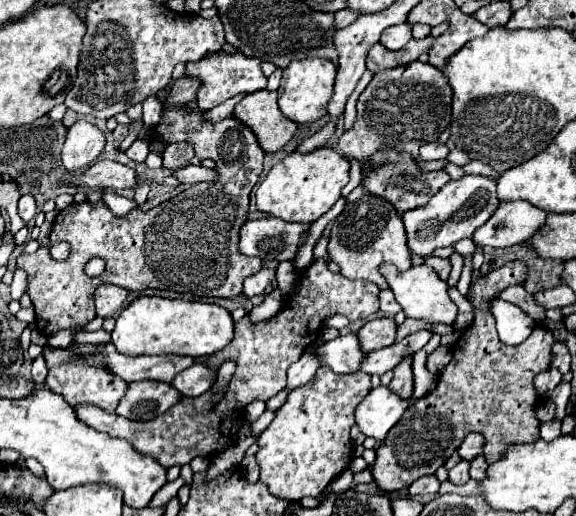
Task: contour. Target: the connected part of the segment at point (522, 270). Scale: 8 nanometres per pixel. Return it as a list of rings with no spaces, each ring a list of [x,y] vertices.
[[[517,260],[481,276],[471,286],[475,320],[455,342],[453,360],[439,374],[437,388],[421,400],[415,400],[377,448],[371,474],[383,492],[407,488],[413,480],[435,474],[469,432],[481,432],[485,436],[485,460],[489,464],[501,458],[503,450],[511,444],[533,444],[539,440],[539,420],[535,416],[539,392],[533,380],[551,364],[553,334],[543,322],[537,322],[525,342],[507,346],[499,340],[495,318],[487,310],[487,302],[499,290],[511,284],[523,284],[525,276],[527,266]]]

